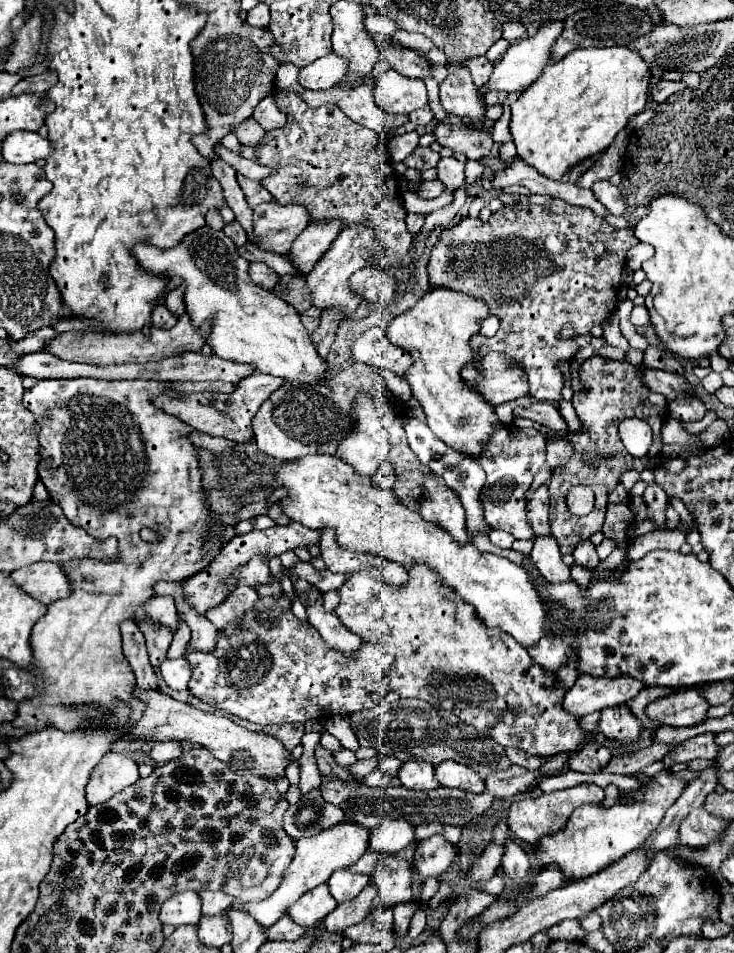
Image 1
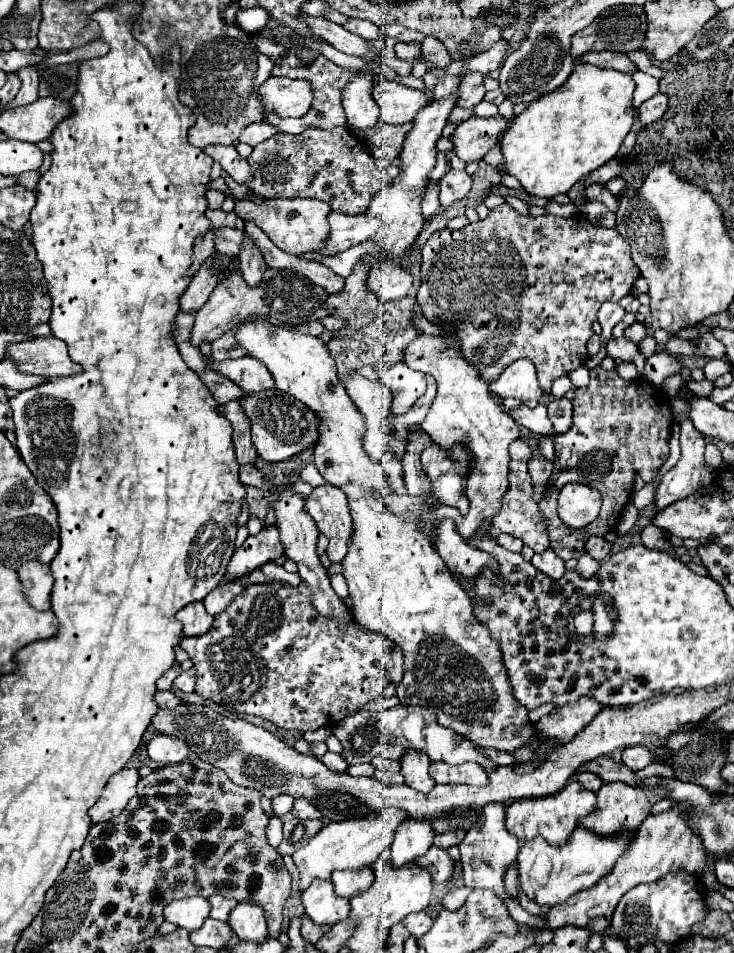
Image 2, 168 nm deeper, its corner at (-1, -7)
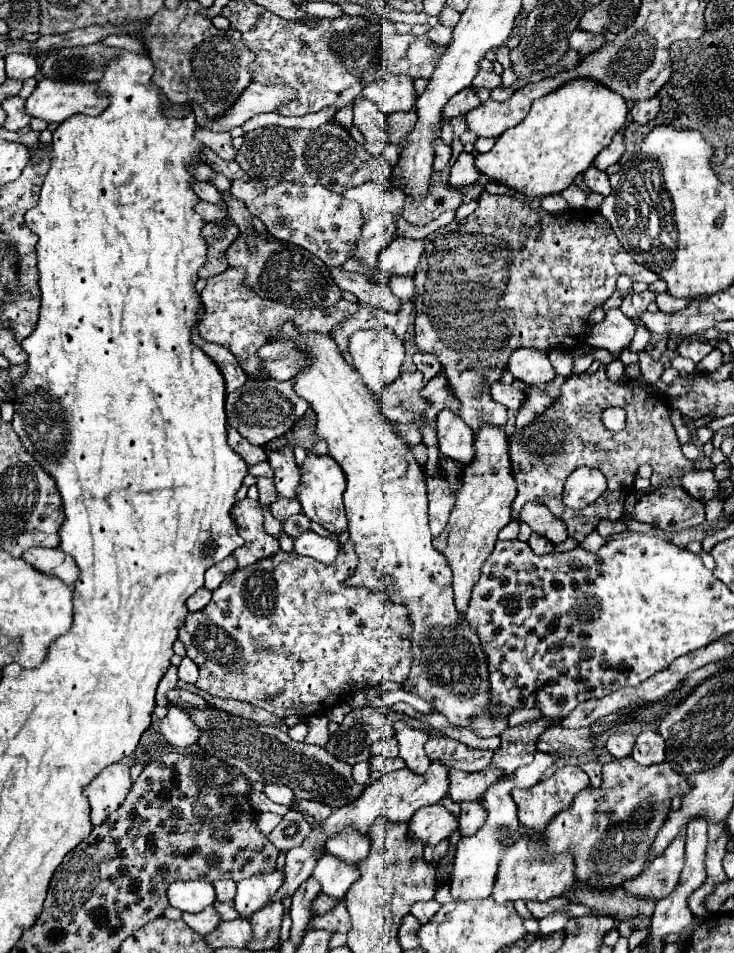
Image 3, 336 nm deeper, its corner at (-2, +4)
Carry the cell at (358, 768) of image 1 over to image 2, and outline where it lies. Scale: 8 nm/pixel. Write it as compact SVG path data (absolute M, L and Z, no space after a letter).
M327 752L327 754L321 758L321 762L323 762L327 768L335 770L335 772L345 772L345 770L347 770L347 764L341 760L341 754L335 754L335 752Z

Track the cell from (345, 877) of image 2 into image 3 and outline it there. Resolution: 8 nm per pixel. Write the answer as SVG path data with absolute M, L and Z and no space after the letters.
M352 829L326 841L326 851L350 865L358 865L358 861L364 861L364 857L368 857L368 849L370 839L364 835L360 837L360 833L354 833Z

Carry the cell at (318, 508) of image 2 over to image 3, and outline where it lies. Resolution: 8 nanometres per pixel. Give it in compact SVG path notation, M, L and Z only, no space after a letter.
M308 453L304 465L300 467L300 473L302 473L302 483L298 487L298 501L302 503L304 515L336 535L344 533L346 515L344 515L344 505L342 505L342 493L346 489L346 477L344 477L344 471L340 469L340 465L326 455L318 457L314 453Z

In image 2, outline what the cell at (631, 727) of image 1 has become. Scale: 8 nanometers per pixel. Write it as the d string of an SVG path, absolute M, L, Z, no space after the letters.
M629 746L623 750L623 756L621 756L623 764L627 764L633 772L637 770L643 770L645 766L653 764L657 758L655 754L647 748L647 746Z

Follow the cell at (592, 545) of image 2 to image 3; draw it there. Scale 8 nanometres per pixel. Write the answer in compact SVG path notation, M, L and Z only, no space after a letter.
M600 521L596 531L600 533L600 537L610 537L610 535L616 535L616 533L624 533L626 525L620 523L620 521Z

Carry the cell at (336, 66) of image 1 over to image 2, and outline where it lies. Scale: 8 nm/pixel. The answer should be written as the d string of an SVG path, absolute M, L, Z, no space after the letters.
M267 78L259 90L257 98L263 106L263 120L267 120L269 114L277 114L279 118L289 118L289 116L303 116L311 108L311 90L305 80L291 80L291 78Z

